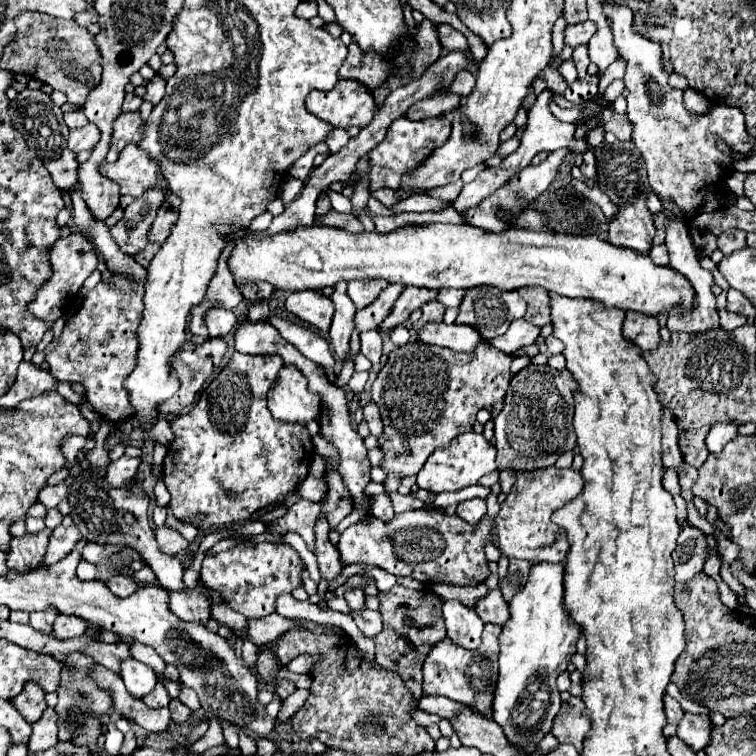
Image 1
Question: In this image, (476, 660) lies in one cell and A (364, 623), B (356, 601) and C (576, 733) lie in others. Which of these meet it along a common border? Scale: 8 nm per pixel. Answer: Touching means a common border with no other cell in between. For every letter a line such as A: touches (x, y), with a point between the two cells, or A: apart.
A: apart
B: apart
C: apart

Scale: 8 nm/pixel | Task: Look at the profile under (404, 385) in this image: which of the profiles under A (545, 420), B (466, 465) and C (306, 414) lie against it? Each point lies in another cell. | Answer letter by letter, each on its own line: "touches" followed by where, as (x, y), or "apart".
A: touches (507, 388)
B: touches (442, 448)
C: apart

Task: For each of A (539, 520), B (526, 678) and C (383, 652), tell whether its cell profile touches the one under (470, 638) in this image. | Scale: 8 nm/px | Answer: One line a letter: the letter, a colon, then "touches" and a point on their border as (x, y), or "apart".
A: apart
B: apart
C: touches (443, 618)

